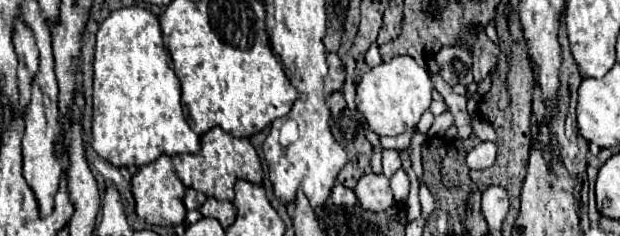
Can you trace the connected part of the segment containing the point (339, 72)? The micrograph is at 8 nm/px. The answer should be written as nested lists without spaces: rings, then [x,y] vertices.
[[[333,52],[327,54],[327,66],[329,66],[329,74],[325,76],[325,96],[341,90],[343,82],[345,82],[345,68],[337,54],[333,54]]]

